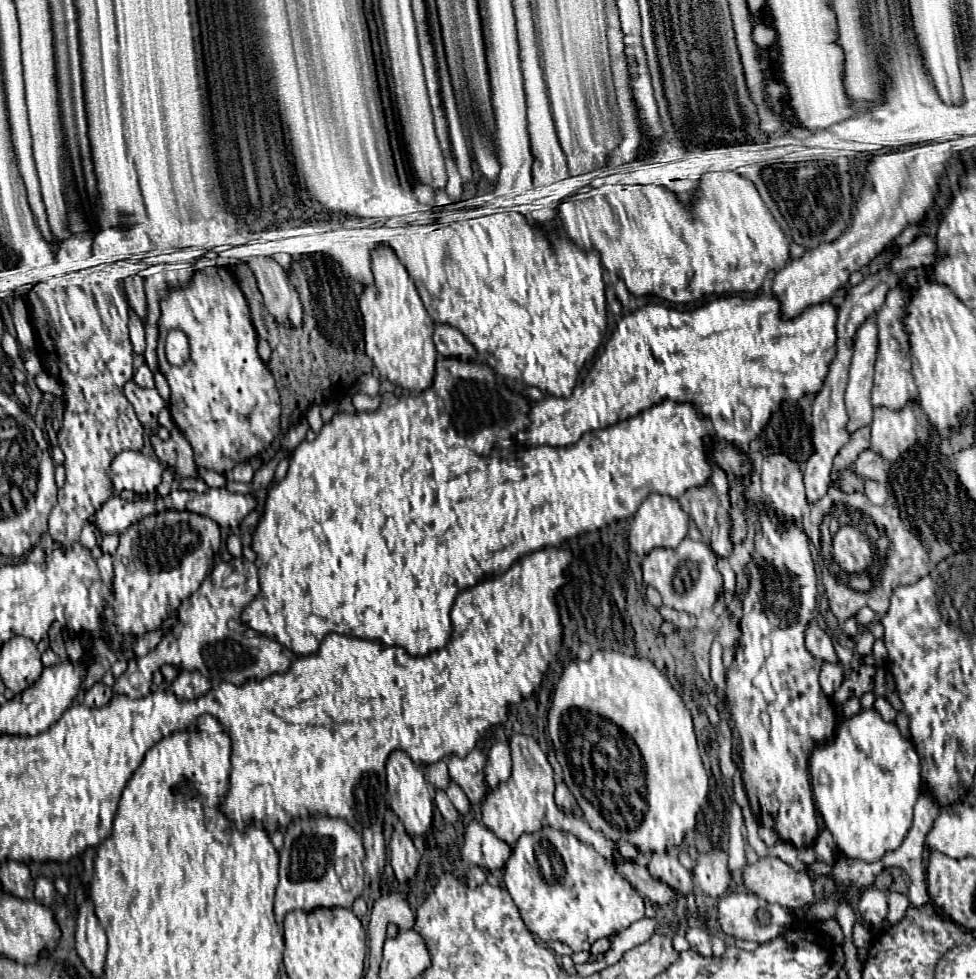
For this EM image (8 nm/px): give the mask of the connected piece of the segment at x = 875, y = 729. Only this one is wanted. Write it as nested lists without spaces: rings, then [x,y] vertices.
[[[862,708],[856,716],[844,720],[836,732],[836,738],[828,744],[818,746],[810,756],[810,780],[816,806],[824,818],[826,828],[832,832],[838,850],[852,860],[876,862],[886,852],[896,850],[906,838],[914,804],[920,796],[922,776],[920,758],[910,738],[902,736],[896,722],[886,722],[874,708]]]

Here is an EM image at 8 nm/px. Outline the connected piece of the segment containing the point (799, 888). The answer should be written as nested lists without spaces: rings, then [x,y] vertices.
[[[762,858],[746,866],[744,886],[758,898],[784,908],[802,908],[814,900],[810,876],[806,872],[796,872],[780,858]]]

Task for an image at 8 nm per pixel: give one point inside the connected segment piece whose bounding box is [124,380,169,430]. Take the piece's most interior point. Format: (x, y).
(147, 403)

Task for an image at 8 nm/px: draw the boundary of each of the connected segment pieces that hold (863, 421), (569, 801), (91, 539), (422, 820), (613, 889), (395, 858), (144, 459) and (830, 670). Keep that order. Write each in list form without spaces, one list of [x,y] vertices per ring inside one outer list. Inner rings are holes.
[[[870,316],[856,332],[854,358],[850,366],[850,380],[846,388],[846,410],[848,410],[848,432],[854,432],[872,422],[872,376],[874,362],[878,356],[878,320]]]
[[[558,780],[558,784],[556,784],[556,804],[566,814],[570,814],[576,808],[576,798],[572,796],[572,792],[568,790],[568,786],[562,780]]]
[[[86,522],[84,528],[82,528],[82,536],[80,536],[80,542],[88,548],[96,546],[96,526],[92,522]]]
[[[396,750],[390,754],[388,760],[390,762],[386,762],[386,781],[388,794],[392,798],[390,808],[396,812],[396,816],[412,838],[422,838],[430,832],[434,820],[434,798],[428,790],[428,782],[424,774],[414,766],[414,762],[406,756],[406,752]]]
[[[546,826],[540,832],[522,834],[520,840],[516,842],[516,846],[512,848],[512,854],[504,866],[504,872],[506,872],[504,874],[506,888],[508,888],[514,904],[518,906],[526,928],[542,942],[558,940],[562,944],[568,944],[574,952],[590,950],[590,946],[598,938],[614,936],[614,934],[626,930],[636,920],[644,918],[642,896],[630,886],[630,882],[626,882],[626,878],[622,878],[618,874],[618,868],[612,862],[602,858],[592,846],[586,846],[584,842],[580,842],[572,832],[562,832],[562,830]],[[546,856],[552,864],[552,874],[546,872],[546,876],[542,876],[538,858],[546,858]]]
[[[396,828],[390,840],[390,864],[400,884],[416,874],[418,862],[420,862],[420,854],[414,848],[412,838],[402,828]]]
[[[120,452],[108,471],[116,488],[132,490],[136,494],[154,492],[154,488],[162,482],[162,472],[162,464],[142,452]]]
[[[824,662],[822,670],[820,670],[820,686],[824,690],[826,696],[832,696],[834,690],[840,688],[842,684],[842,668],[840,664],[832,664],[832,662]]]

